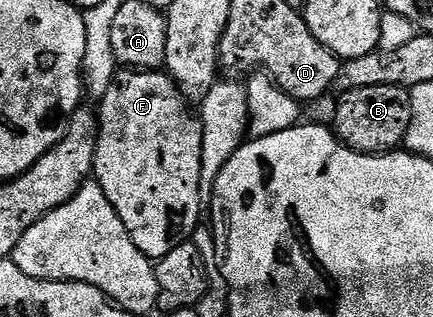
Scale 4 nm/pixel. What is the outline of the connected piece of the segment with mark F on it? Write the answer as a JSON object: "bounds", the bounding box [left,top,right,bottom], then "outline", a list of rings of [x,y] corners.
{"bounds":[94,69,205,261],"outline":[[[123,69],[116,74],[115,79],[111,82],[109,89],[105,93],[105,97],[97,107],[99,140],[95,146],[94,182],[98,183],[99,188],[105,193],[105,197],[109,197],[109,205],[113,205],[117,217],[121,217],[121,221],[125,225],[129,237],[133,237],[133,245],[137,245],[137,249],[141,249],[141,253],[145,253],[145,257],[152,261],[157,261],[161,257],[165,257],[165,253],[173,253],[173,249],[177,249],[177,245],[188,242],[194,236],[191,234],[194,233],[195,226],[199,223],[199,210],[204,210],[205,207],[199,196],[199,192],[204,186],[203,178],[205,178],[205,172],[201,165],[203,125],[200,116],[196,112],[194,115],[187,107],[190,107],[188,100],[183,98],[182,91],[173,82],[170,75],[164,73],[162,70],[137,71],[134,69]]]}

